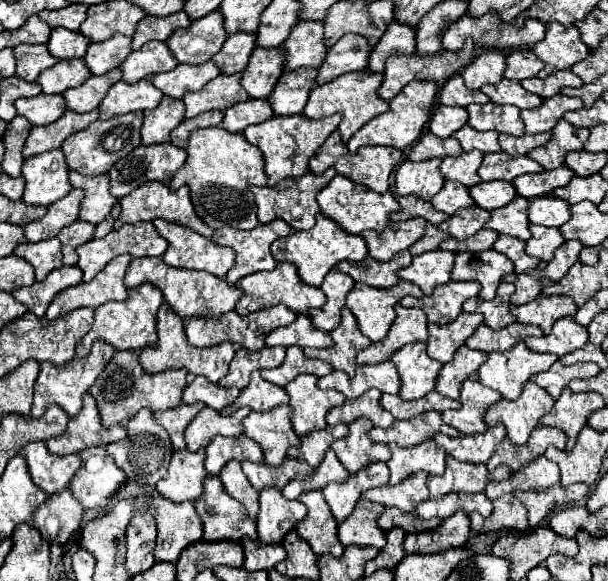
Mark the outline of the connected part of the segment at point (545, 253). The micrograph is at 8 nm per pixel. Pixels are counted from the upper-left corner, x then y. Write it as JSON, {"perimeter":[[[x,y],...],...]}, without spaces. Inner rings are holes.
{"perimeter":[[[531,225],[531,239],[525,243],[525,253],[531,257],[537,257],[539,261],[549,263],[557,251],[565,243],[563,235],[555,227],[541,227],[541,225]]]}

